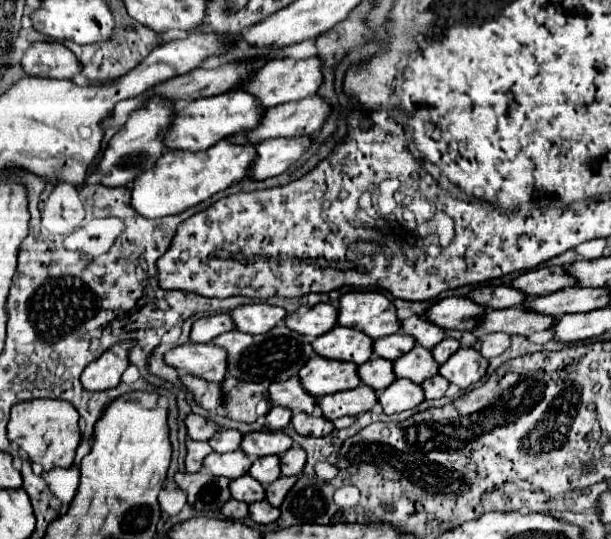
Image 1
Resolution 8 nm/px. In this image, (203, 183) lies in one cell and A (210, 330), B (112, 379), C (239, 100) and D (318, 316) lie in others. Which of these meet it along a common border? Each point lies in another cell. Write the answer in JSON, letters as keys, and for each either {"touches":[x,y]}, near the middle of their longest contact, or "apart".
{"A":"apart","B":"apart","C":{"touches":[199,150]},"D":"apart"}

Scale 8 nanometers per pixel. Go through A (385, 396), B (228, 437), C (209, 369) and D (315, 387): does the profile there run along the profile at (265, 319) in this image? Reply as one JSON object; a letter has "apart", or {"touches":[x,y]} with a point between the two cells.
{"A":"apart","B":"apart","C":"apart","D":"apart"}

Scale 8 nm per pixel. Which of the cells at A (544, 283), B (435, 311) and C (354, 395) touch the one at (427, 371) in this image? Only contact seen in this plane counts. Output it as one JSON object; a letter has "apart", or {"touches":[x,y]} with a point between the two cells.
{"A":"apart","B":"apart","C":"apart"}

